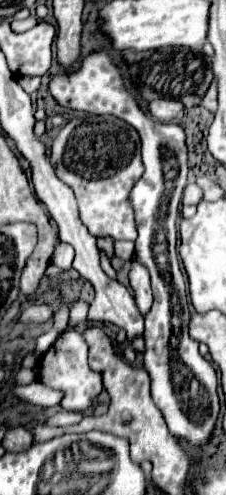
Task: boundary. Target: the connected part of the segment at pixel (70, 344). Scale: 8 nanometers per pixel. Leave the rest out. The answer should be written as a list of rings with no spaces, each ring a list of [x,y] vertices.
[[[73,330],[73,332],[65,332],[57,338],[57,342],[49,348],[49,352],[45,352],[45,356],[41,358],[43,364],[43,376],[41,382],[49,388],[55,390],[63,390],[65,392],[65,400],[61,402],[61,406],[65,410],[75,410],[75,412],[85,412],[93,406],[93,400],[99,396],[99,392],[103,390],[101,384],[101,374],[93,372],[87,364],[87,342],[81,336],[81,332]]]

